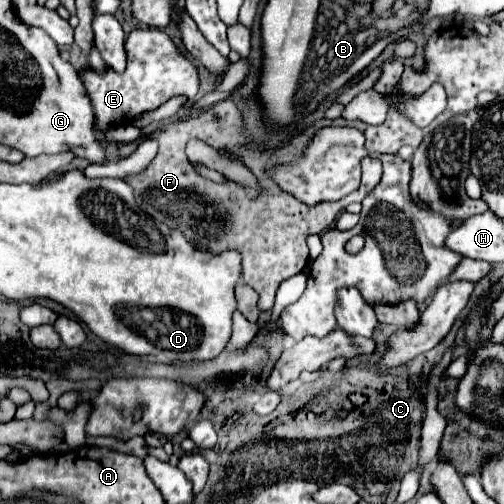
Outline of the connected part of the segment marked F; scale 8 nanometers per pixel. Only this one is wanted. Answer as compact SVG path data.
M223 100L207 112L193 116L185 122L157 128L147 134L147 138L153 138L159 144L157 156L143 172L127 176L125 182L133 188L139 212L145 212L155 220L167 222L169 228L183 232L185 238L197 248L211 252L231 248L239 250L243 254L243 280L259 294L259 310L267 312L273 308L279 284L299 274L307 266L307 236L323 232L325 226L335 220L339 210L347 206L347 202L305 206L291 194L281 190L279 184L267 176L267 166L261 166L261 174L257 176L265 190L259 192L259 198L255 202L247 200L243 188L231 180L227 184L215 184L197 176L185 156L187 140L199 138L213 148L227 148L241 158L247 146L237 146L229 140L233 138L233 132L239 132L237 128L243 128L241 114L231 100Z

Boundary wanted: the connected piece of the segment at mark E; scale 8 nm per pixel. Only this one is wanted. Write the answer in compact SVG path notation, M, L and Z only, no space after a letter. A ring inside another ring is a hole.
M137 28L127 34L125 40L127 52L127 68L123 72L115 72L113 68L105 68L97 72L93 68L85 68L79 72L87 94L95 112L95 130L101 132L111 126L131 124L139 114L159 108L167 100L175 96L185 96L193 100L199 90L199 70L191 62L187 54L183 54L175 42L157 28Z

